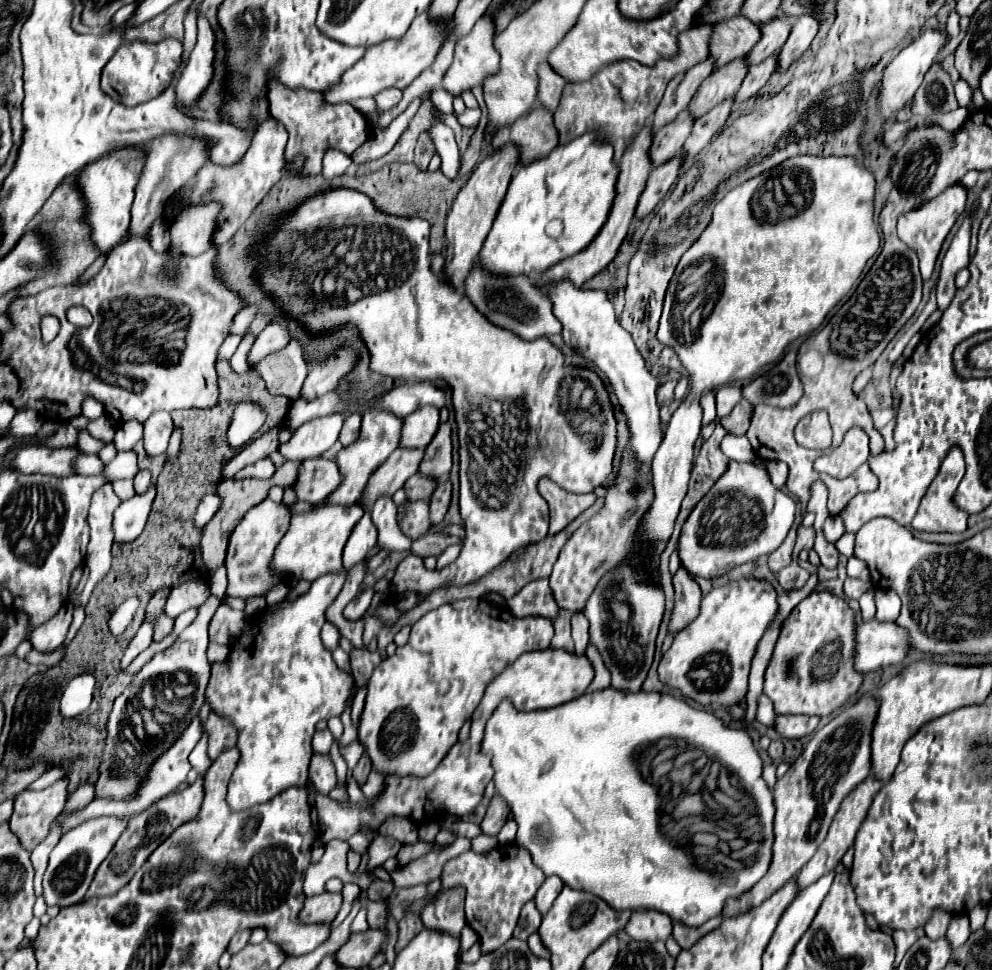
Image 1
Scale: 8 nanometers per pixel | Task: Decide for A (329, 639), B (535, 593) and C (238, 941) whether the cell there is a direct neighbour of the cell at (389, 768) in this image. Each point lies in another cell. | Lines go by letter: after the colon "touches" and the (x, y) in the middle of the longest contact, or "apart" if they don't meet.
A: apart
B: touches (526, 616)
C: apart

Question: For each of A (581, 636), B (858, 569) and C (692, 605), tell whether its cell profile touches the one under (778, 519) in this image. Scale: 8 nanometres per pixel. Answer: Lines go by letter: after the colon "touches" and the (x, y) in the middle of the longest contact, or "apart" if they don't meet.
A: apart
B: apart
C: touches (687, 571)

